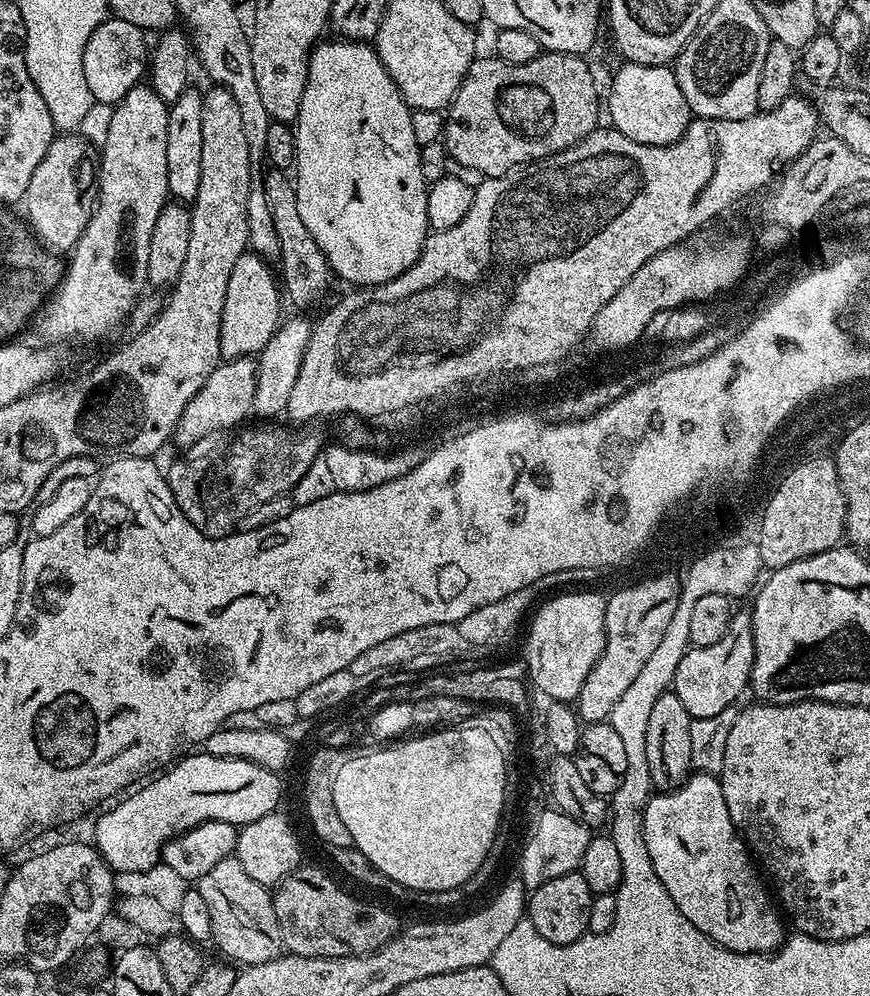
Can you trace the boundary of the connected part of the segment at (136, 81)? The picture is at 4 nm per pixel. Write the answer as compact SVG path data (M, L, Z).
M105 22L97 28L86 44L82 58L82 74L86 74L86 86L90 86L95 103L115 106L122 98L126 98L131 88L137 87L145 79L150 48L144 45L144 39L144 29L133 24Z

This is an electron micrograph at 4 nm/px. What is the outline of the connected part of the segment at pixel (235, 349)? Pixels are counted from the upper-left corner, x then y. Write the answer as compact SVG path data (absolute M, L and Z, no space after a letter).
M254 251L243 252L238 258L238 262L234 262L234 271L230 273L230 283L226 286L226 302L222 302L222 326L220 327L220 355L224 360L243 360L245 358L255 357L266 346L266 342L270 342L270 338L276 332L282 323L282 315L280 316L280 296L282 300L282 288L278 283L278 276L272 273L273 265L269 261L264 260Z

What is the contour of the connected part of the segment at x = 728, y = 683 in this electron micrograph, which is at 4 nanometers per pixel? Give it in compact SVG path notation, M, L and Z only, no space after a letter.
M736 610L732 613L730 626L726 626L726 634L722 634L718 642L701 648L689 647L682 662L678 662L678 670L674 670L671 691L682 701L682 706L686 706L693 720L722 716L749 687L753 664L752 614L748 610Z

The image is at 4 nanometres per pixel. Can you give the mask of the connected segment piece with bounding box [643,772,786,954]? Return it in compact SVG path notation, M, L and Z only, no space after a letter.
M696 772L689 775L680 787L660 790L653 794L643 813L646 850L650 850L654 874L658 874L662 886L666 886L666 894L674 898L678 910L682 910L682 914L686 914L686 918L690 918L690 922L694 922L694 926L698 926L702 934L706 934L715 944L726 950L742 954L777 951L786 939L785 921L770 892L768 897L768 892L764 889L759 874L756 873L757 865L745 841L736 831L730 818L730 810L726 810L726 798L722 798L719 779L711 772Z

